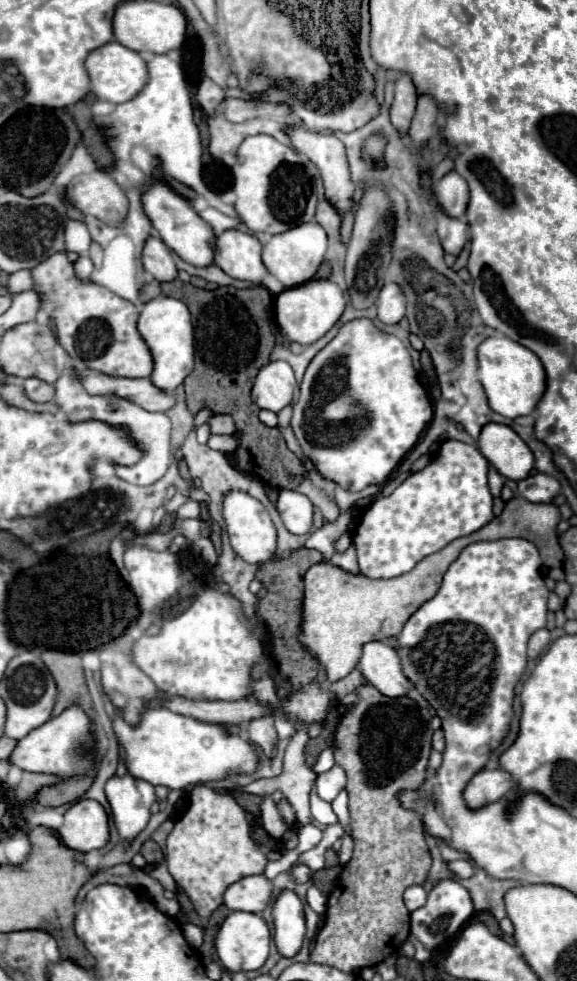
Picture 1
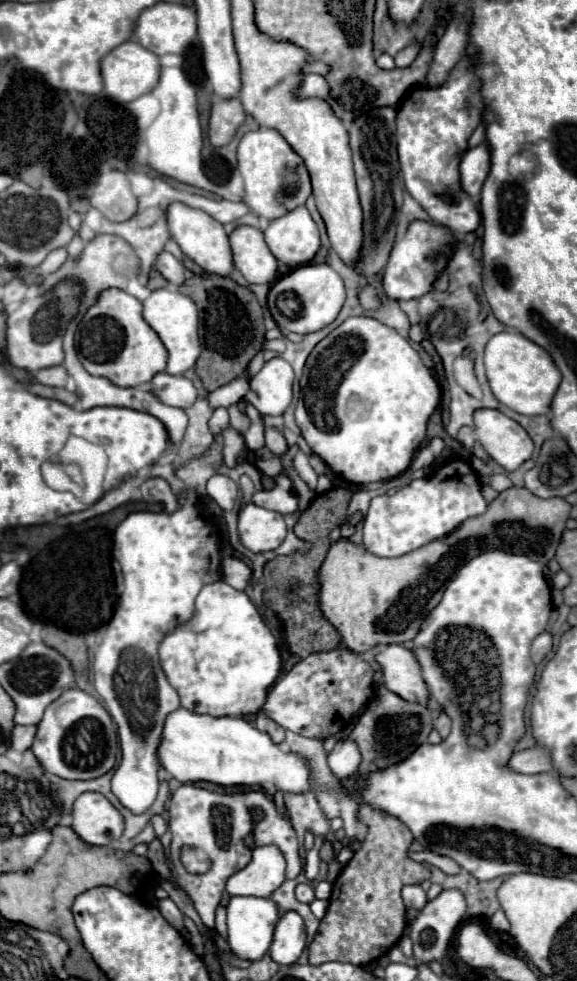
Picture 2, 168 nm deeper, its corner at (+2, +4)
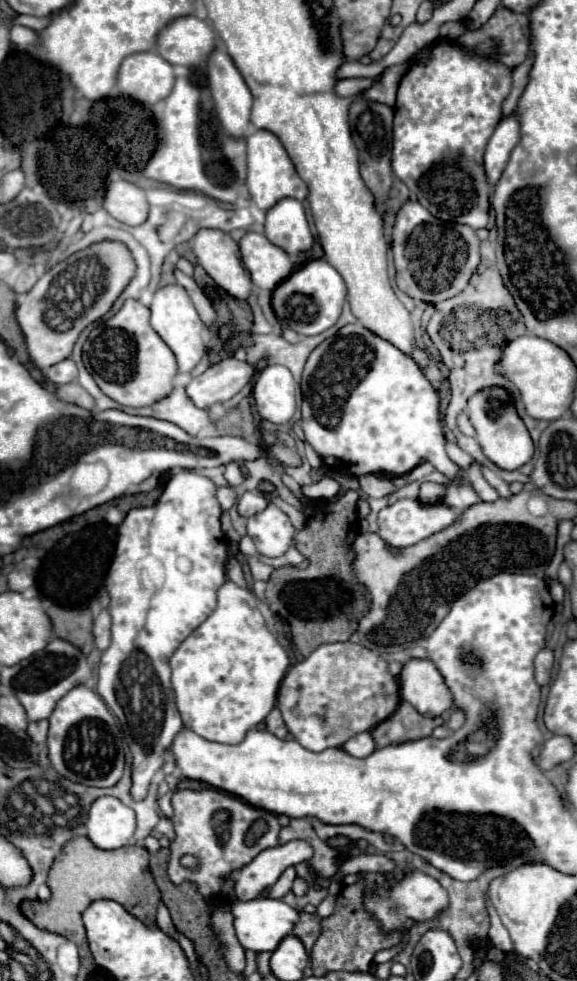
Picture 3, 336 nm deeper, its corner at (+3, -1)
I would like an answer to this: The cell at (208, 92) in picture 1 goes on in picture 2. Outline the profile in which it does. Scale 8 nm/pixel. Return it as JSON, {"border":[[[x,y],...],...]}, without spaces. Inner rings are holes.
{"border":[[[231,97],[231,101],[215,99],[211,107],[209,141],[215,147],[227,145],[243,121],[245,121],[245,111],[243,111],[243,105],[235,97]]]}

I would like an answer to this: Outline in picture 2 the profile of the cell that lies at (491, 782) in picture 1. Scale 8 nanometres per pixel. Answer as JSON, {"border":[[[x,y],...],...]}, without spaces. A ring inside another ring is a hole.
{"border":[[[531,747],[525,751],[515,753],[509,759],[509,767],[517,773],[525,773],[525,775],[535,775],[535,773],[545,773],[551,771],[551,759],[549,753],[541,747]]]}

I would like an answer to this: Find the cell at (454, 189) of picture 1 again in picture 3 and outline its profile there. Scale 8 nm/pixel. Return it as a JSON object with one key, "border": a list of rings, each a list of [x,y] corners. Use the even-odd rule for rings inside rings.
{"border":[[[512,112],[498,124],[484,154],[484,168],[486,168],[490,186],[494,186],[500,180],[508,164],[510,152],[514,150],[518,142],[520,142],[520,122],[518,122],[516,112]]]}

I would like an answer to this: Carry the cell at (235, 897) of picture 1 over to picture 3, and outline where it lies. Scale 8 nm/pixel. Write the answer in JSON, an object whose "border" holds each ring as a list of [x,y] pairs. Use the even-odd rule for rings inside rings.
{"border":[[[290,840],[260,852],[250,864],[236,872],[236,898],[254,900],[270,888],[288,866],[308,862],[312,854],[312,846],[306,840]]]}

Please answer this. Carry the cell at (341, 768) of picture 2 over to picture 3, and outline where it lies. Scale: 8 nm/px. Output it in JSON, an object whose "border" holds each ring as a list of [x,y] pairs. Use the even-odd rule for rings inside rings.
{"border":[[[370,732],[356,734],[356,736],[350,738],[342,748],[344,748],[348,754],[356,756],[356,758],[366,758],[366,756],[370,756],[370,754],[376,750],[376,746],[374,746],[374,738],[372,738]]]}

